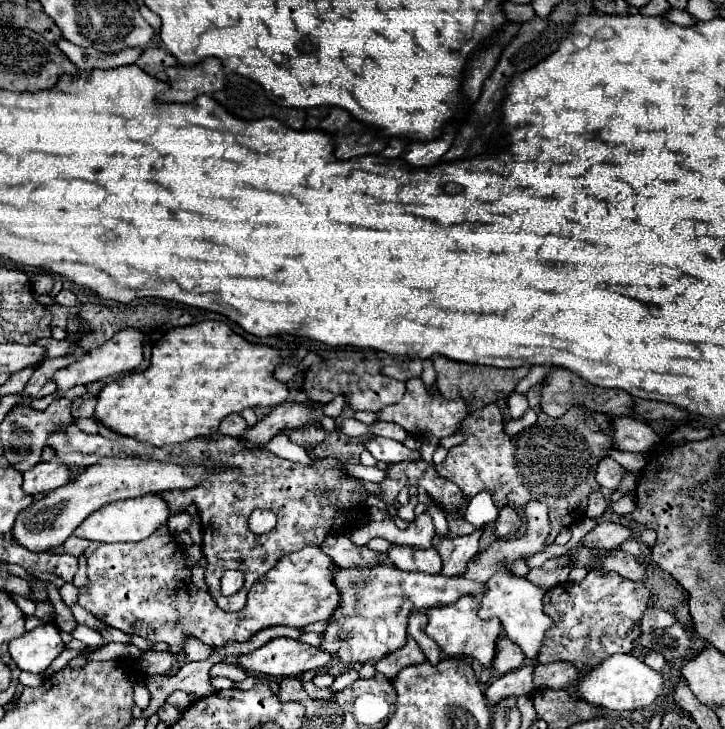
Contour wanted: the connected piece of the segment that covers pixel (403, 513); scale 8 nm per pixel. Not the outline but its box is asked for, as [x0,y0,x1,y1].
[396,496,418,522]

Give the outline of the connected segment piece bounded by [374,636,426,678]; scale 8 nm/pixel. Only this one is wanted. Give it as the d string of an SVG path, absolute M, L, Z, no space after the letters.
M408 636L404 648L400 648L400 650L384 656L382 660L378 660L374 664L374 668L376 668L376 672L382 672L384 676L394 678L396 672L400 672L402 668L412 666L412 664L422 664L422 662L426 662L426 656L420 652L420 648L416 646L416 642Z

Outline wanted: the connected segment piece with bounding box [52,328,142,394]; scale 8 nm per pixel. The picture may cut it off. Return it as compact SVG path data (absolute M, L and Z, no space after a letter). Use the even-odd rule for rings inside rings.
M134 328L130 330L120 330L112 340L104 342L100 348L94 348L90 352L86 352L80 360L72 362L70 366L58 370L52 376L52 382L56 382L58 386L58 394L66 392L78 384L90 384L108 376L116 376L116 374L130 374L136 370L136 366L142 362L142 336L140 332L134 332Z

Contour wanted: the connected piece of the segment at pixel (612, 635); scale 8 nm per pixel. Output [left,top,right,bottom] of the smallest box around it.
[538,568,650,672]

